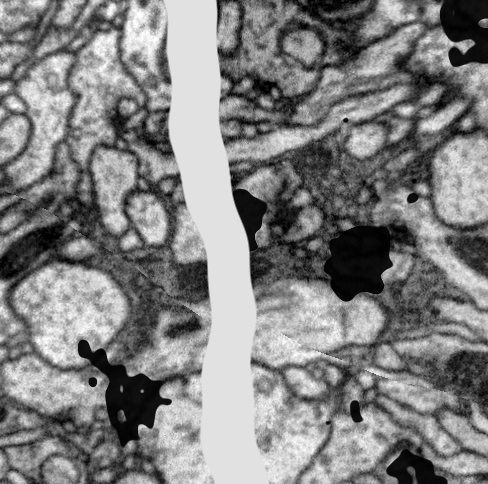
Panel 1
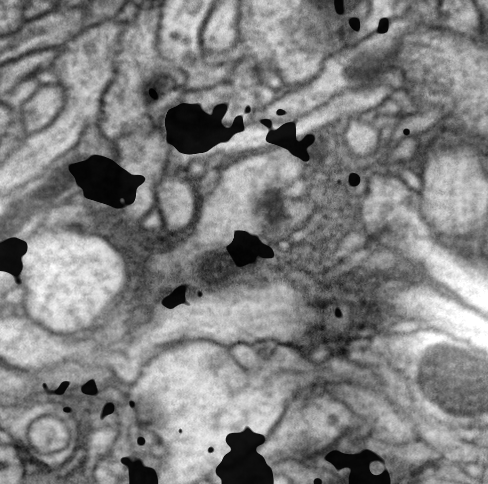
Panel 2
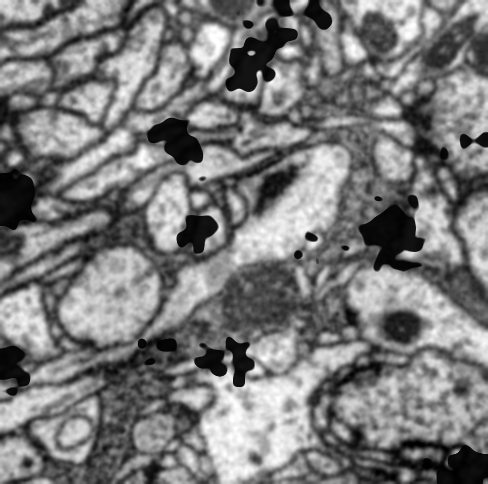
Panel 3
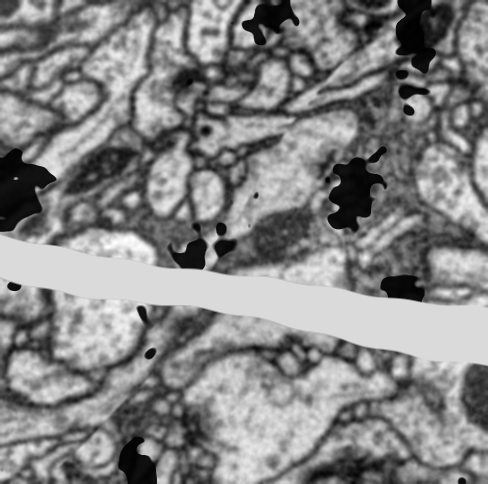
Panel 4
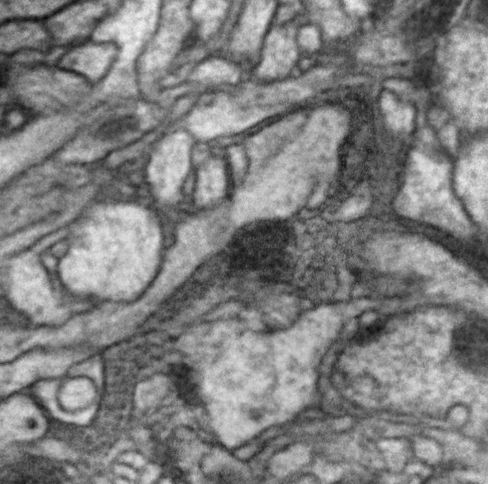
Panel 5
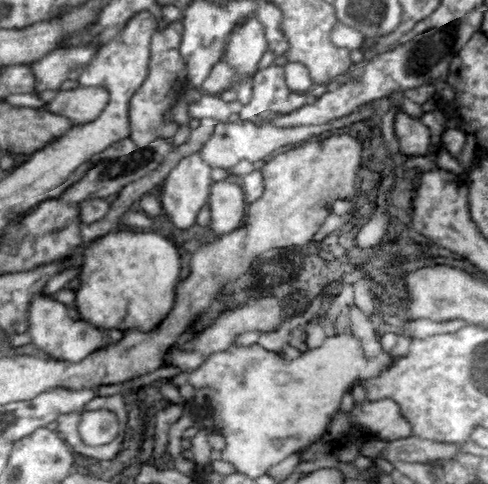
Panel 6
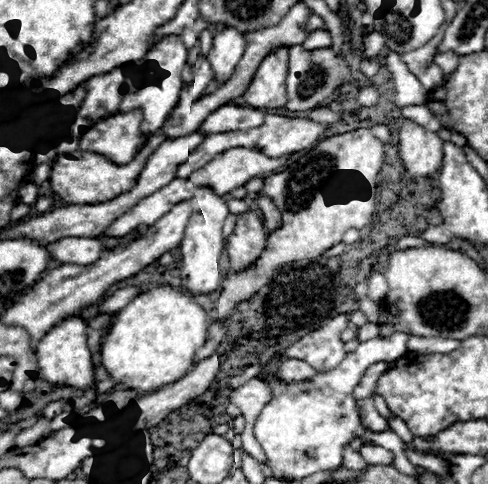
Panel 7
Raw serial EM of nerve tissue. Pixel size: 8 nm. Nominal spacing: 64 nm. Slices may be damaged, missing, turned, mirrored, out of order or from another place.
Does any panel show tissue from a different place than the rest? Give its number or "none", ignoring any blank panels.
none

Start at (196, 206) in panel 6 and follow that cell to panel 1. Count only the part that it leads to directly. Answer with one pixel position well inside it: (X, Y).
(113, 173)

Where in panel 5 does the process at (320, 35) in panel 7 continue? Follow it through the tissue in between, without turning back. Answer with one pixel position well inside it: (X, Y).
(285, 15)

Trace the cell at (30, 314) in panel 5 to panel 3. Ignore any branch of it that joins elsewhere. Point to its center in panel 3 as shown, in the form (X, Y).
(22, 319)

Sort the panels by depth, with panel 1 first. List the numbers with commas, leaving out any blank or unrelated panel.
1, 2, 4, 6, 5, 3, 7

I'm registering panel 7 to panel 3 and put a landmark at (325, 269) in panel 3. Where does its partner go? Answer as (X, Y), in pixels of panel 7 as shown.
(364, 259)

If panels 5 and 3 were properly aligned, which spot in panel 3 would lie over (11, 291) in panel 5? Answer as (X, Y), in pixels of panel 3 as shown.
(9, 330)

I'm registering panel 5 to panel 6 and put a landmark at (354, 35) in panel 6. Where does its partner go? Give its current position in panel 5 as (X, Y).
(366, 0)

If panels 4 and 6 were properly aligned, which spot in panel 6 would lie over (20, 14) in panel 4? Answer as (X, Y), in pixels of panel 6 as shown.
(18, 20)

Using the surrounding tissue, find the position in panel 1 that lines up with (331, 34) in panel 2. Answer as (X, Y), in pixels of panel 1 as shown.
(328, 44)

